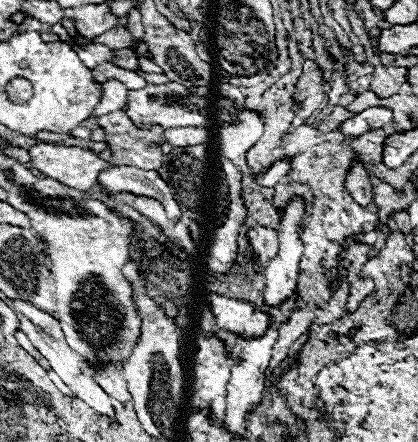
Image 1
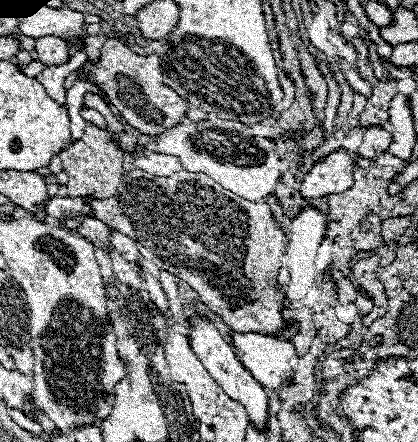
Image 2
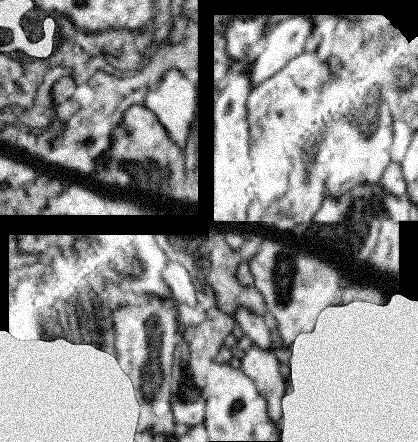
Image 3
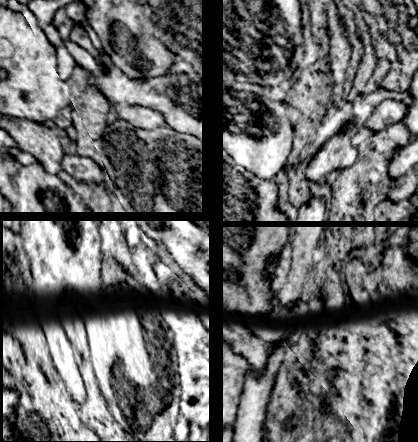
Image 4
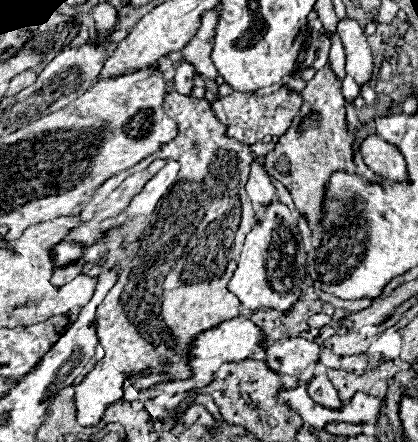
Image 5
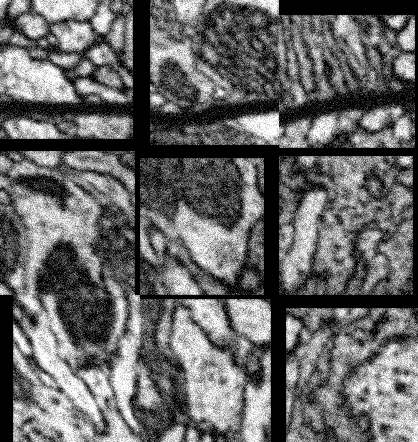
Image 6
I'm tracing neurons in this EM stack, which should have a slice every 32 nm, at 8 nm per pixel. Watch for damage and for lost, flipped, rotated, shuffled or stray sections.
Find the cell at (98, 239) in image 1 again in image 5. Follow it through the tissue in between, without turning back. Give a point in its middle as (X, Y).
(31, 176)

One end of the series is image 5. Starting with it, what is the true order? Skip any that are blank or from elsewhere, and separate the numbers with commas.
5, 3, 2, 4, 6, 1

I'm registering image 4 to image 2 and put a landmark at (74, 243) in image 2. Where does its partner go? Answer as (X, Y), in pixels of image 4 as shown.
(77, 205)

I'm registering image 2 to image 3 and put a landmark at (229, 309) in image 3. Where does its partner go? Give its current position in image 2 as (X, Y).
(83, 197)

